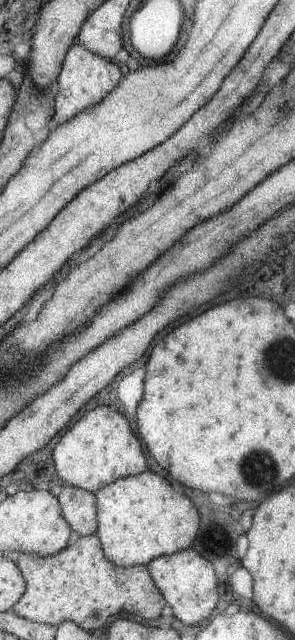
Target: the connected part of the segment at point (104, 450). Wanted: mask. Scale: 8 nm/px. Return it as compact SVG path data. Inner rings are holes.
M98 406L84 414L56 444L53 461L58 476L66 484L93 493L115 480L148 471L146 454L130 422L110 406Z

